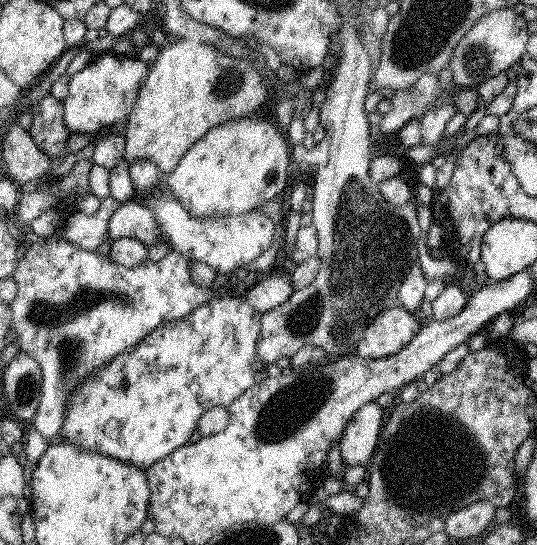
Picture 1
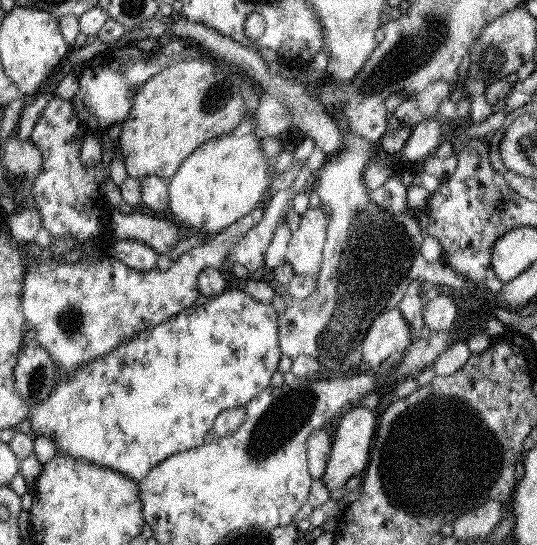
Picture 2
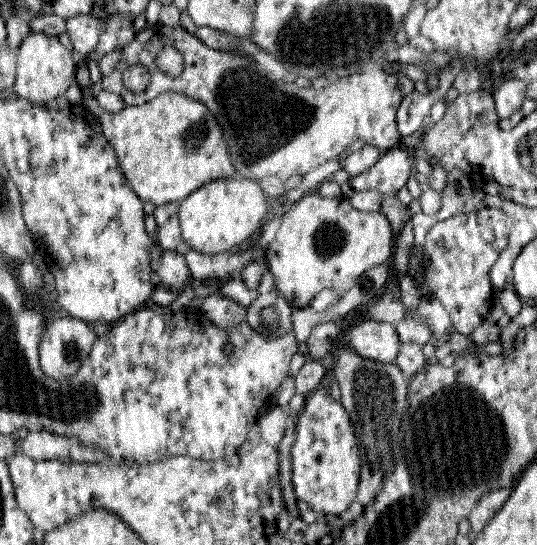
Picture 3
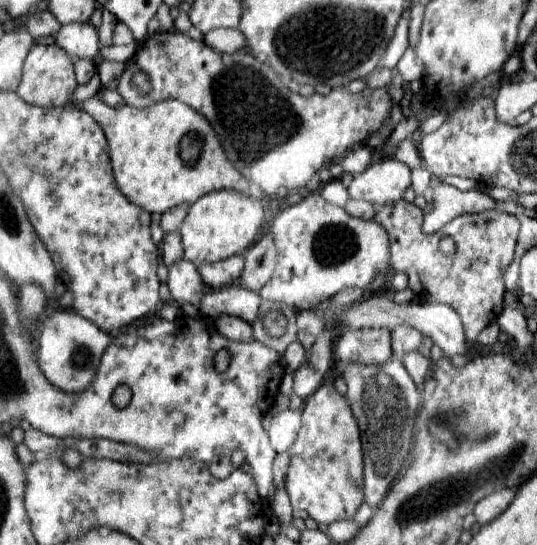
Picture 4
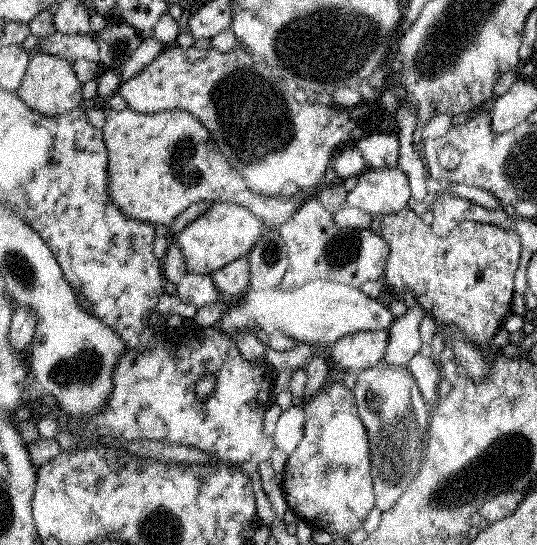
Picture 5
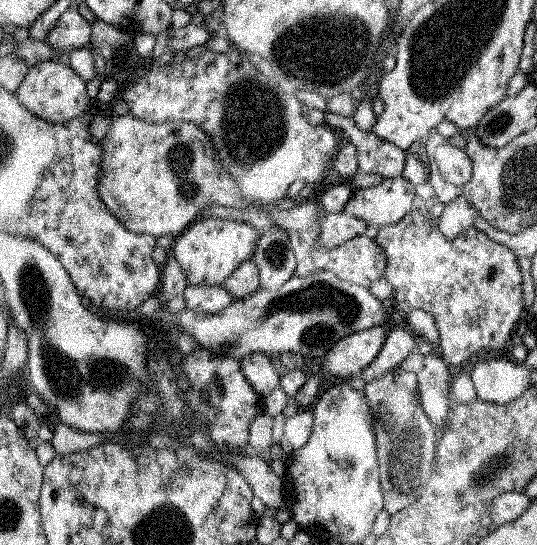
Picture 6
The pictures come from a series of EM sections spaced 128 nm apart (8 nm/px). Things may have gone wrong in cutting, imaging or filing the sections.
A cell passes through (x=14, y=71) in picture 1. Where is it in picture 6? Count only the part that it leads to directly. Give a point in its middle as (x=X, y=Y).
(x=56, y=93)

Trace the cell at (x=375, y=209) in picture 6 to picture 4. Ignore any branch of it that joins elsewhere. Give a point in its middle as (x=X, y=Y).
(x=385, y=182)

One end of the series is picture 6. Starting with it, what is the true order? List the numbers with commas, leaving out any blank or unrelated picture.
6, 5, 4, 3, 2, 1

